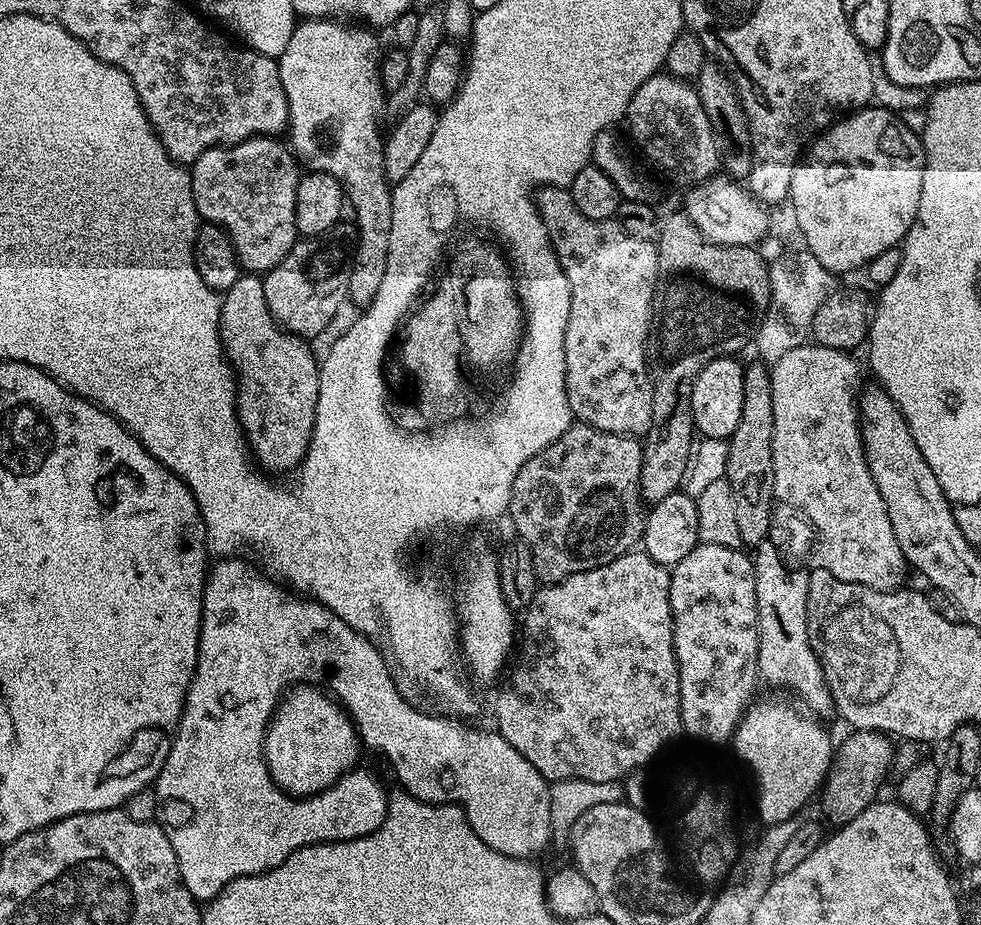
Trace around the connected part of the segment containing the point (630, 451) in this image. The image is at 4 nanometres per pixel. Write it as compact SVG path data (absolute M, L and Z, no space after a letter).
M576 422L565 430L562 438L534 454L534 458L518 470L507 515L512 516L512 524L520 535L517 537L530 550L541 585L557 584L568 576L614 562L614 558L625 556L641 543L646 515L640 495L643 457L644 449L637 437L619 436Z

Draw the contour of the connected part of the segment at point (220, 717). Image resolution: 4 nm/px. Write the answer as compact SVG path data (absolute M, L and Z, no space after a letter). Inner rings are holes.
M224 558L213 563L207 573L204 581L204 605L202 606L202 622L200 623L198 662L194 670L194 678L190 682L188 693L184 699L184 709L172 739L170 754L166 754L166 762L162 766L154 785L156 814L160 829L164 831L166 838L170 838L170 846L174 846L174 858L178 858L180 876L184 879L186 890L190 890L194 899L198 902L211 902L232 881L243 876L260 876L263 872L268 872L271 868L276 868L282 862L286 862L286 858L290 858L290 854L294 854L300 848L308 848L311 844L337 844L343 840L357 840L363 836L368 836L372 832L377 832L384 824L384 819L388 817L389 797L386 792L384 796L384 788L376 781L375 774L367 772L363 766L350 769L329 788L313 796L299 798L290 796L273 782L264 757L264 735L268 732L268 723L276 712L276 705L293 686L323 686L327 689L336 703L351 716L352 722L356 726L356 734L360 737L363 747L365 749L373 748L376 752L384 752L385 758L392 763L397 776L400 778L399 787L414 797L415 800L437 806L458 804L464 812L464 817L470 822L472 832L478 834L478 838L482 838L482 842L486 846L490 846L490 850L494 850L498 854L513 856L519 860L536 858L536 855L552 840L554 796L553 793L552 796L548 793L549 781L545 780L542 774L538 774L538 770L534 770L534 766L530 766L530 762L526 762L526 758L522 758L522 754L518 754L518 750L514 750L514 746L510 746L510 742L506 742L506 738L502 738L499 732L495 730L483 732L480 728L467 728L464 725L467 723L456 718L449 718L444 714L436 715L436 717L427 716L424 712L416 712L415 706L412 705L415 703L398 687L397 681L394 679L393 669L390 667L385 653L379 647L376 649L372 645L375 643L369 637L354 630L346 622L342 622L342 618L338 618L338 614L334 614L329 608L319 604L317 600L305 598L303 595L289 590L283 583L277 582L273 577L261 571L259 567L253 566L251 568L246 561L247 559L244 558Z

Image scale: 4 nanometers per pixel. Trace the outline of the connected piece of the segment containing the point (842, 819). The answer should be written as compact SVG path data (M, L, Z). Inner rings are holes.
M851 731L844 742L837 745L828 775L820 792L820 804L824 807L823 819L829 825L849 824L862 810L866 810L877 799L880 782L891 773L895 745L891 737L883 732Z

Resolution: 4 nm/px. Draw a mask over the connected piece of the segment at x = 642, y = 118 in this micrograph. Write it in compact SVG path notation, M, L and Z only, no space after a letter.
M657 74L646 78L630 98L626 125L640 152L660 172L665 172L676 184L691 186L709 176L717 175L720 168L720 151L716 135L712 132L702 110L695 87L676 76Z

